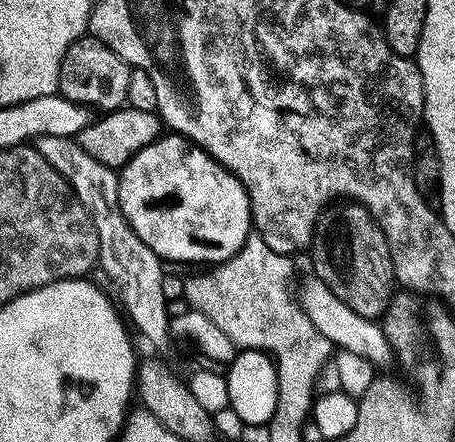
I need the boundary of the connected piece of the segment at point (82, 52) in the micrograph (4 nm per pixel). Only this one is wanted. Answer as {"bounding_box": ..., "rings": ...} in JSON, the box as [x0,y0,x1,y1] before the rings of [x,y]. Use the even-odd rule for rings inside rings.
{"bounding_box":[59,36,132,112],"rings":[[[84,36],[73,44],[73,48],[69,48],[61,64],[59,94],[70,102],[76,102],[78,106],[94,108],[96,111],[99,109],[99,112],[122,110],[127,106],[131,72],[132,67],[125,60],[121,60],[117,52],[113,52],[95,38]]]}

